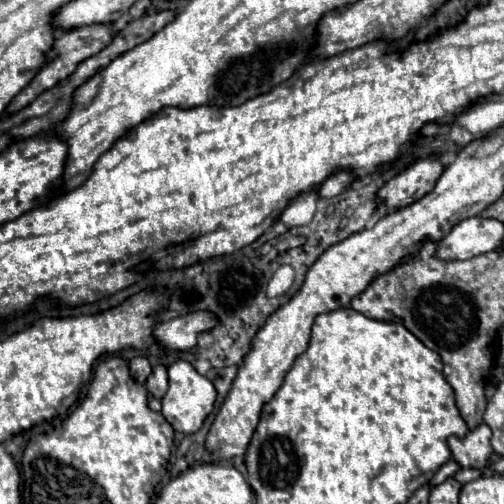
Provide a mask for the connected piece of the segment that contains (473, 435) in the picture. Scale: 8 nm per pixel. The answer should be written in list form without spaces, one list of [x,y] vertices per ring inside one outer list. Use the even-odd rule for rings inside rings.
[[[480,424],[476,430],[470,430],[466,438],[448,438],[454,462],[460,468],[486,468],[492,456],[490,438],[492,430],[486,424]]]

